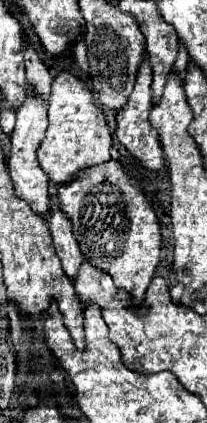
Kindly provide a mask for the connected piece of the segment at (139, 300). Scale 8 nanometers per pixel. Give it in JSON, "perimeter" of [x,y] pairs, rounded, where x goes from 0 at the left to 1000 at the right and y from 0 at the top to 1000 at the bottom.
{"perimeter":[[[531,376],[502,390],[435,395],[348,433],[280,442],[280,494],[338,518],[348,551],[386,579],[396,608],[473,641],[522,645],[551,674],[638,697],[647,726],[696,716],[696,693],[773,617],[773,527],[715,466],[628,437],[599,395]]]}

